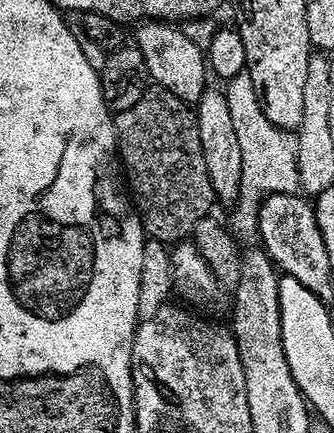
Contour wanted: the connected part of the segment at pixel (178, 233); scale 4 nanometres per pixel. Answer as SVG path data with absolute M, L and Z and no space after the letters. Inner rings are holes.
M150 88L146 90L143 100L135 104L135 108L116 115L115 121L119 161L127 175L131 201L141 216L146 235L166 244L177 244L182 240L192 239L197 225L214 213L215 195L211 176L207 172L207 156L203 156L203 140L199 140L197 115L191 109L190 103L179 100L166 90Z

